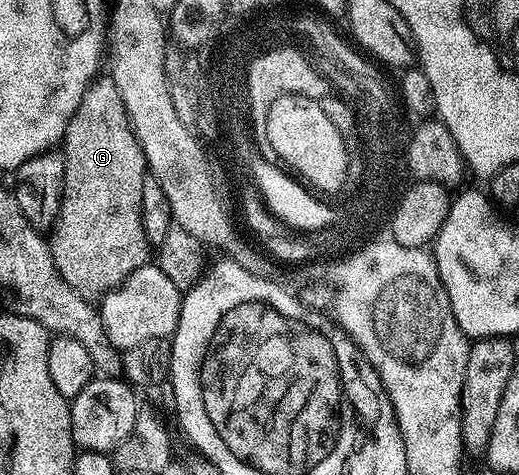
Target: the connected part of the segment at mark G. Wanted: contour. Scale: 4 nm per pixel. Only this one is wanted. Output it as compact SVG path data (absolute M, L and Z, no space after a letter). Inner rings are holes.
M96 77L87 86L85 93L81 97L81 103L77 105L77 109L65 129L61 140L61 150L63 152L63 199L59 202L59 216L55 219L54 227L50 228L49 231L51 256L63 280L69 285L73 285L73 289L77 289L77 293L81 293L86 299L95 301L106 295L108 291L121 286L137 268L144 266L148 262L147 251L149 252L149 244L141 225L143 180L148 178L149 175L147 159L143 156L143 150L135 139L135 135L131 132L131 123L127 120L127 111L124 109L123 102L121 101L121 93L110 77Z

